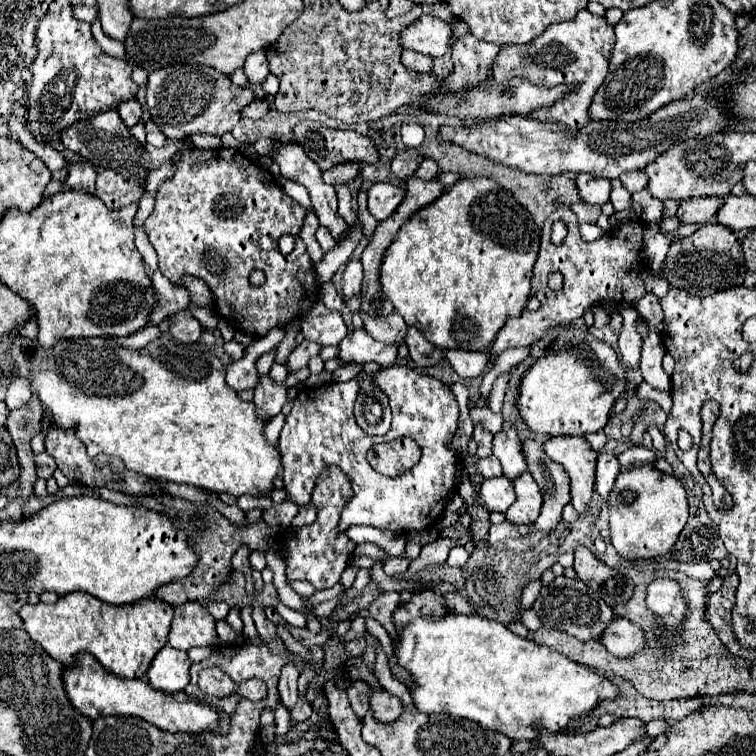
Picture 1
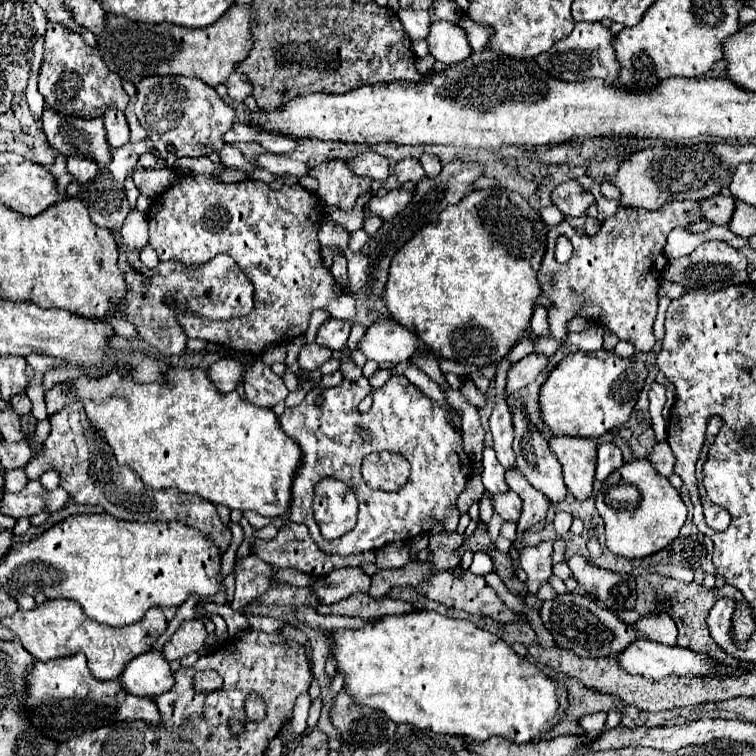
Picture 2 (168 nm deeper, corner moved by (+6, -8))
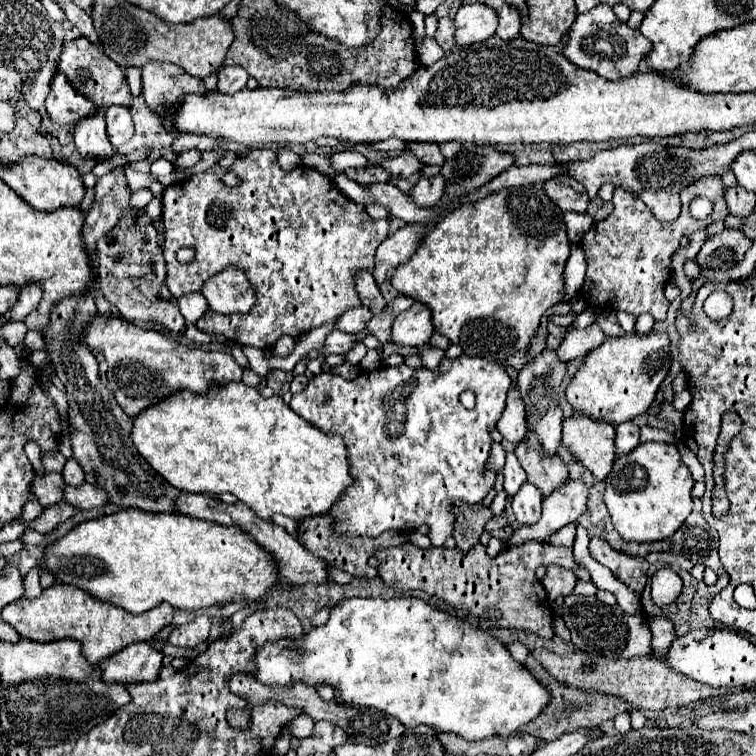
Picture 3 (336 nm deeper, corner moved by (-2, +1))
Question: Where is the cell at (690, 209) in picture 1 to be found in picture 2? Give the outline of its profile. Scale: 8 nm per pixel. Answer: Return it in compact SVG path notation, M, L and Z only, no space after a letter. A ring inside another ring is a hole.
M712 196L700 202L702 206L702 214L708 222L712 224L728 224L728 220L732 220L732 212L736 206L736 198L734 196Z

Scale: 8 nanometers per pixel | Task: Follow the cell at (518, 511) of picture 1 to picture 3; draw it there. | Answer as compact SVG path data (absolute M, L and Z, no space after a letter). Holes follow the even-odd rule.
M528 435L514 453L528 475L528 483L536 485L544 497L552 495L568 479L568 469L560 455L556 455L556 459L548 459L548 455L540 451L540 443L536 443L534 435Z

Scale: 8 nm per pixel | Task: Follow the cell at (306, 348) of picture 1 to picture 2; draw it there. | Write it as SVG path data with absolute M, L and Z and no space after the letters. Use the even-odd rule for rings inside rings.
M312 342L312 344L304 344L298 356L298 362L304 370L312 372L316 368L320 368L324 362L328 362L332 358L332 350L328 348L320 348L320 344Z

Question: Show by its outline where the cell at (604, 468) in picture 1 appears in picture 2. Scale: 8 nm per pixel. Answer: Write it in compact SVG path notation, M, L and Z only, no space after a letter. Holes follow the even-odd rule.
M604 442L598 446L598 468L596 468L596 480L602 482L608 474L612 474L616 468L624 464L622 452L614 442Z

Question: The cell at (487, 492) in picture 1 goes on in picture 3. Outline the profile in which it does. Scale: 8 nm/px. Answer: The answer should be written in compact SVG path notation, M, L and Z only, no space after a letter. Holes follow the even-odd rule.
M524 483L512 497L512 511L516 521L522 525L538 523L542 515L542 493L532 483Z

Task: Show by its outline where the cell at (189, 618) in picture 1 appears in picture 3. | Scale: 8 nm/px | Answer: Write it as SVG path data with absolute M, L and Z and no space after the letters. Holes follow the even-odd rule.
M200 615L194 621L172 629L168 641L176 647L196 647L198 643L206 641L210 635L210 617Z

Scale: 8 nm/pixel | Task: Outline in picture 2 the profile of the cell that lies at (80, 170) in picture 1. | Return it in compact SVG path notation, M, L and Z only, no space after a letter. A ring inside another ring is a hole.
M68 156L68 172L80 182L86 184L88 180L92 180L98 172L98 164L92 158L84 158L84 156Z

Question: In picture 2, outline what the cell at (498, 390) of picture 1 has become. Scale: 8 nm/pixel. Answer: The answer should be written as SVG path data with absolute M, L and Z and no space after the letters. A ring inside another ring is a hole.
M530 354L526 358L522 358L520 362L516 362L512 366L512 370L508 372L508 384L506 390L508 392L518 392L520 388L528 386L530 382L534 382L538 378L538 374L542 374L548 366L550 356L544 354Z

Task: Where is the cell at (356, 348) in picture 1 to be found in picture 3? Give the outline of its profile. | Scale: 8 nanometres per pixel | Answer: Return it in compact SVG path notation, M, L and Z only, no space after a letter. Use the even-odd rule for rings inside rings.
M414 303L408 311L398 315L392 325L392 343L398 347L420 347L430 341L434 333L430 309L422 303Z

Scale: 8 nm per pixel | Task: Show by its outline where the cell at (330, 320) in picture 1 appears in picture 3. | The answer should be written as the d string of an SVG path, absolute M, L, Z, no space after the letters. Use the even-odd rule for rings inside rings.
M354 307L348 309L344 315L340 315L340 319L336 321L336 329L346 331L346 333L358 333L366 327L366 323L370 321L372 311L368 307Z

